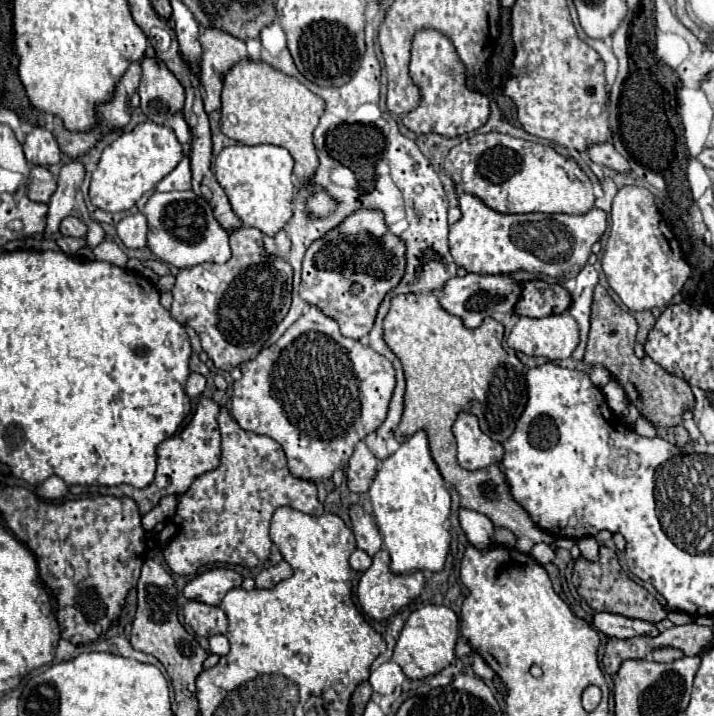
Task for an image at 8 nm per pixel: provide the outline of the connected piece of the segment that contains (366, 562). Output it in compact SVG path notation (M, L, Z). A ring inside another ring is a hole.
M355 550L353 554L351 554L351 568L355 570L355 572L365 572L369 566L371 566L371 558L363 552L363 550Z

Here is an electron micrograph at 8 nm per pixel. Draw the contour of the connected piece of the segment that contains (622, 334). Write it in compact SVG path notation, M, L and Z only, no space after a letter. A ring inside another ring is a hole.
M599 284L593 292L593 306L591 306L591 330L589 330L589 342L583 362L585 364L603 364L623 386L627 398L631 404L635 404L651 424L659 426L677 426L681 422L681 412L687 406L693 406L693 392L689 384L667 370L663 370L659 364L653 364L651 358L639 360L633 354L633 342L635 342L637 322L633 316L623 316L623 310L611 300L605 288Z

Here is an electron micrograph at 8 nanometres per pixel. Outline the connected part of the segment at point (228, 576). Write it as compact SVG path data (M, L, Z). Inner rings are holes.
M213 568L193 578L185 586L183 594L189 600L199 600L211 606L219 606L223 596L229 590L241 588L241 582L243 582L243 576L239 572L229 570L229 568Z

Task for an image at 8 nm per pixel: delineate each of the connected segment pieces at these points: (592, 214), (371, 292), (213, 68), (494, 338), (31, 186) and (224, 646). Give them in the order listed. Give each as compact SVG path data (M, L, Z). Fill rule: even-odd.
M459 192L461 220L449 230L449 250L459 268L471 274L515 274L515 272L541 272L561 284L579 274L591 256L591 246L607 230L607 214L599 208L589 210L581 216L571 214L501 214L485 206L479 198Z
M361 208L307 248L299 294L337 320L343 336L359 340L371 332L385 294L405 276L405 250L405 242L389 232L381 210ZM355 284L361 286L359 292L353 290Z
M205 28L199 34L199 42L203 48L199 60L199 78L203 86L203 102L205 110L213 112L221 106L221 86L223 74L239 60L249 58L245 50L245 42L223 32L219 28Z
M401 294L391 300L383 332L387 346L403 364L407 380L405 410L395 430L397 442L405 442L417 430L425 430L433 460L445 482L457 488L461 506L485 514L495 526L511 530L517 536L515 548L521 554L529 554L537 542L553 542L553 536L537 528L525 510L513 502L499 466L469 472L457 462L457 444L451 428L461 412L477 416L487 436L509 438L527 406L527 368L521 362L507 362L503 326L493 318L485 318L477 330L465 330L463 322L449 314L435 294Z
M33 166L27 184L27 196L33 202L49 202L57 188L57 178L45 166Z
M211 636L209 638L209 650L213 654L219 654L219 656L227 654L229 652L229 640L227 640L227 636Z

